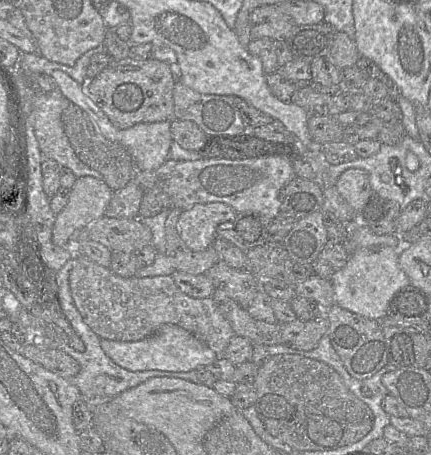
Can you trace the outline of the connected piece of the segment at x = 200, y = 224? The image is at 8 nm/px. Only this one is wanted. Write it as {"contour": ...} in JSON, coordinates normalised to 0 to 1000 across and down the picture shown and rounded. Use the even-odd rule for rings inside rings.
{"contour":[[[513,444],[455,448],[420,466],[411,508],[441,549],[473,552],[492,543],[506,497],[538,484],[548,468],[536,453]]]}

